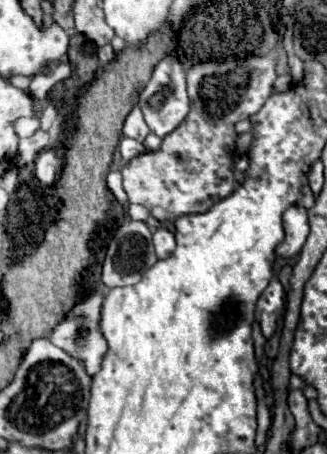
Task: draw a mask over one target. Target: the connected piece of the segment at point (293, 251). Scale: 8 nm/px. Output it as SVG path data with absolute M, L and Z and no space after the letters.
M289 206L283 212L283 230L285 230L285 238L283 242L275 248L277 258L293 258L299 254L301 246L307 240L309 234L309 222L307 222L307 210L303 206Z

